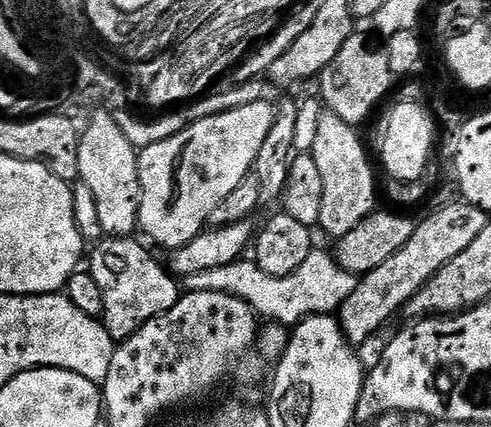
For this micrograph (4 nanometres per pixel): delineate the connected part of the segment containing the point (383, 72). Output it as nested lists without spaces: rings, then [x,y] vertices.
[[[354,35],[343,43],[339,55],[327,63],[319,78],[321,84],[320,100],[324,108],[335,114],[343,123],[361,127],[361,124],[373,113],[373,108],[389,93],[389,88],[395,84],[391,71],[391,63],[380,48],[372,49],[369,41],[360,35]]]

